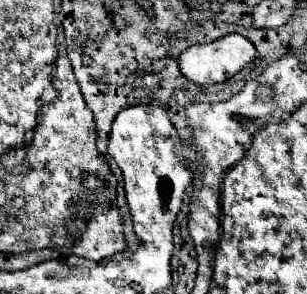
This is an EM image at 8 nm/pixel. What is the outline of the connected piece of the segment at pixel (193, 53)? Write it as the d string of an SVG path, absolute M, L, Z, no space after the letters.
M228 34L216 42L210 42L210 44L194 44L190 48L186 48L180 54L178 68L180 68L182 76L188 78L190 82L194 82L198 86L210 86L210 84L218 84L218 82L232 78L250 60L254 60L254 54L256 54L256 48L252 46L252 42L248 38L244 38L240 34Z

